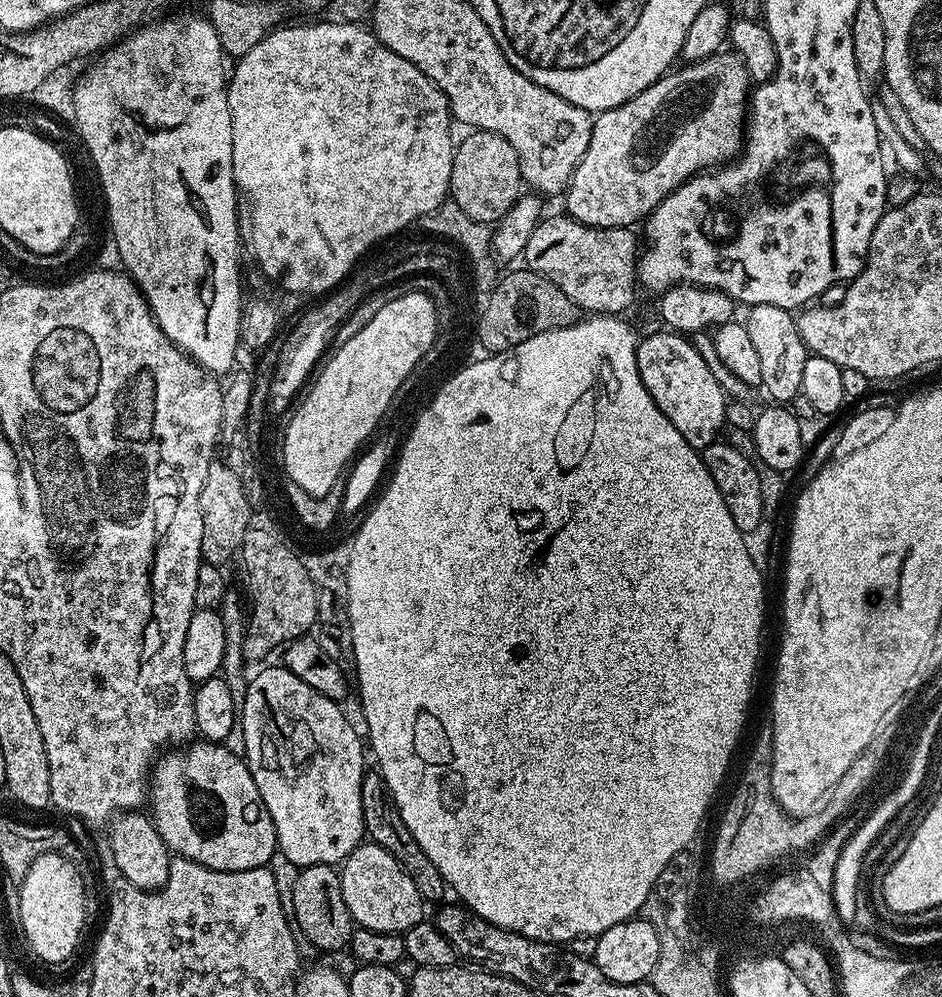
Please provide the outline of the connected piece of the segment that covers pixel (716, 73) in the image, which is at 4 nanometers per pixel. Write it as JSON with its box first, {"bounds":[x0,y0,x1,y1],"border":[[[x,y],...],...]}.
{"bounds":[566,50,750,228],"border":[[[724,50],[710,58],[699,60],[696,64],[685,63],[680,67],[661,76],[649,88],[642,90],[642,94],[638,94],[634,98],[622,102],[622,106],[614,106],[610,110],[599,113],[593,119],[590,146],[586,146],[586,154],[582,154],[582,162],[578,162],[578,166],[574,170],[574,174],[570,178],[566,189],[566,197],[568,196],[568,208],[566,208],[566,212],[573,220],[582,222],[586,226],[594,226],[595,228],[626,228],[639,225],[641,222],[647,220],[650,213],[666,197],[674,190],[678,190],[678,186],[685,184],[692,176],[735,161],[741,155],[746,139],[746,113],[750,108],[750,77],[740,57],[731,50]]]}

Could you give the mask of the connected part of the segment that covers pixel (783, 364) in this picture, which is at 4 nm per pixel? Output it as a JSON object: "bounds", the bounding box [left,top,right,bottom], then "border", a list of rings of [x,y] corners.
{"bounds":[743,304,810,402],"border":[[[754,304],[747,309],[748,320],[743,321],[744,329],[750,334],[750,343],[758,353],[758,363],[762,369],[760,384],[776,402],[791,402],[800,395],[802,370],[806,367],[806,358],[810,355],[808,347],[796,329],[796,316],[782,306]]]}

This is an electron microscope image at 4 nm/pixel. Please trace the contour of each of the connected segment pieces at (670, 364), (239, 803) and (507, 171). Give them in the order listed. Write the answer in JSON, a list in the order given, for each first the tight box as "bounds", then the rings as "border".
[{"bounds":[636,330,726,450],"border":[[[659,330],[636,345],[638,374],[658,410],[670,418],[674,430],[690,442],[690,446],[703,450],[717,443],[720,427],[724,424],[724,402],[726,395],[717,379],[698,354],[693,341],[671,330]]]},{"bounds":[150,742,277,870],"border":[[[192,742],[187,745],[188,757],[184,760],[184,772],[160,772],[156,785],[150,788],[150,819],[155,824],[162,842],[166,842],[169,853],[185,856],[210,870],[250,870],[271,865],[272,855],[277,852],[276,831],[270,818],[270,810],[254,786],[247,763],[236,756],[231,747],[223,743]]]},{"bounds":[450,130,522,225],"border":[[[472,130],[464,141],[455,145],[452,153],[452,165],[450,166],[450,193],[451,203],[457,204],[467,216],[474,218],[480,224],[495,225],[502,219],[517,199],[522,195],[522,181],[520,179],[520,167],[518,166],[518,154],[502,134],[493,132],[481,132]]]}]

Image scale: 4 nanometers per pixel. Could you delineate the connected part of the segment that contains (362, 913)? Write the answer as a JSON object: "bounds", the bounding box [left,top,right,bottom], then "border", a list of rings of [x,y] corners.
{"bounds":[339,842,426,934],"border":[[[361,842],[343,860],[339,873],[342,898],[346,898],[346,910],[350,910],[353,921],[359,927],[403,934],[425,919],[426,902],[418,894],[418,886],[410,882],[410,874],[402,870],[394,854],[382,846]]]}

